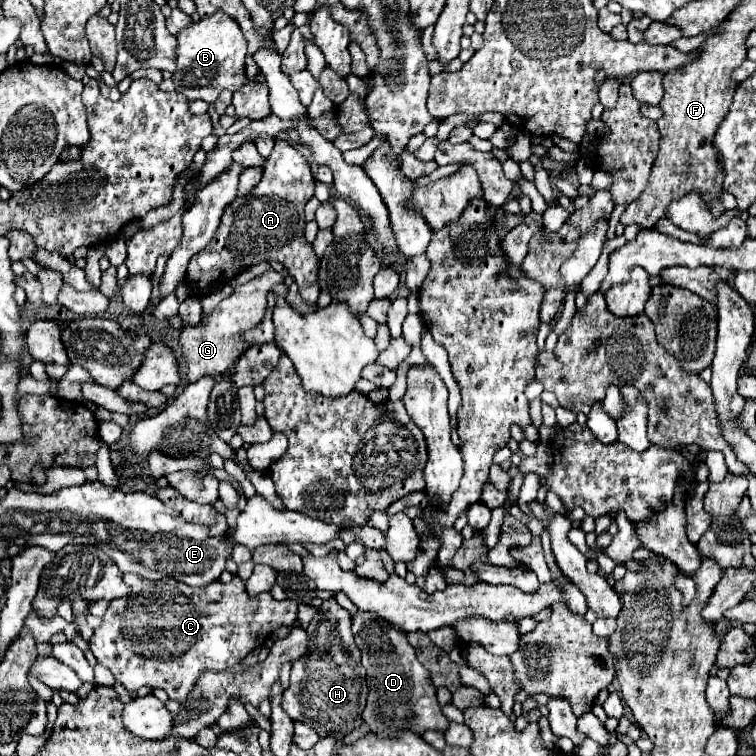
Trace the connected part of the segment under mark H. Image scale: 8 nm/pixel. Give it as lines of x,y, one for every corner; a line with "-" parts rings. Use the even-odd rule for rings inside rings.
336,597
324,599
316,617
306,627
308,651
292,665
290,687
284,691
282,707
294,721
310,723
320,737
338,735
342,739
352,729
362,725
360,713
366,705
366,671
360,663
360,651
350,631
350,613
342,609
-
296,675
296,677
294,677

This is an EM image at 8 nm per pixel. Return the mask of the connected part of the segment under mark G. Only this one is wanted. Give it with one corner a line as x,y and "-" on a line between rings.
268,269
262,277
256,277
244,285
238,285
236,291
228,299
220,301
220,305
210,315
204,315
198,325
182,327
180,353
182,353
182,361
186,365
188,381
196,381
204,375
220,377
222,373
228,371
228,367
248,347
244,341
240,341
240,333
254,329
262,321
264,311
266,311
266,295
278,283
284,283
284,277
280,273
276,273
274,269

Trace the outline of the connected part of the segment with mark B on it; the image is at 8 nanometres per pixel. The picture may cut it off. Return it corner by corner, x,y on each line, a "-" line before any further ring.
216,11
178,33
178,75
174,75
176,91
186,99
202,99
212,103
218,99
222,89
236,91
246,81
246,53
248,45
242,29
230,15

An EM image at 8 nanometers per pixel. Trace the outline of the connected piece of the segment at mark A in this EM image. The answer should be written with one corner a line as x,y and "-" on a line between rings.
276,141
270,157
264,163
264,175
262,175
260,183
254,187
254,191
250,195
236,197
226,207
226,211
222,215
222,221
220,221
220,227
216,231
216,239
212,239
210,245
206,245
200,253
196,253
190,259
190,265
188,265
188,271
186,271
186,279
190,283
192,293
194,295
196,293
198,295
206,295
208,291
212,291
216,287
222,287
224,283
230,283
232,279
236,279
236,275
240,271
248,269
254,263
260,263
260,261
280,261
288,269
288,275
294,277
294,281
296,281
296,285
298,285
298,289
302,293
302,299
306,303
314,303
318,299
318,293
320,293
320,287
316,283
318,257
316,257
312,245
304,237
306,219
302,215
304,205
306,205
306,201
312,195
314,195
314,177
312,177
308,159
292,143
288,143
288,141

